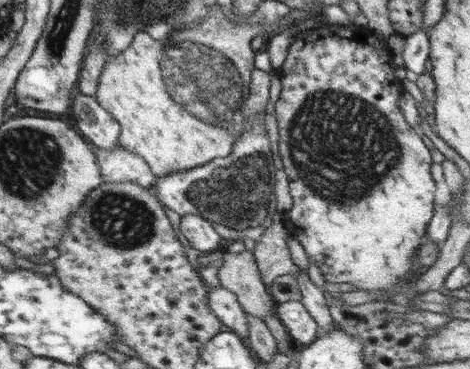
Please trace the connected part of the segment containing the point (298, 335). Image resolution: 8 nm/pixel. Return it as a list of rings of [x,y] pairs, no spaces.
[[[277,303],[276,316],[286,327],[297,347],[308,346],[318,339],[320,329],[301,303]]]

